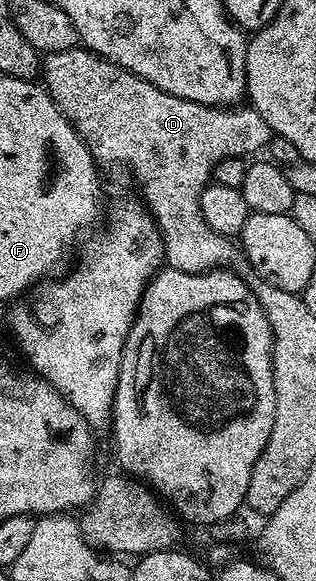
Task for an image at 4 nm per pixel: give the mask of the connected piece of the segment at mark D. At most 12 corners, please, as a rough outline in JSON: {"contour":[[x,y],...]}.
{"contour":[[81,45],[43,86],[98,168],[137,182],[180,271],[250,270],[203,221],[227,157],[271,138]]}

